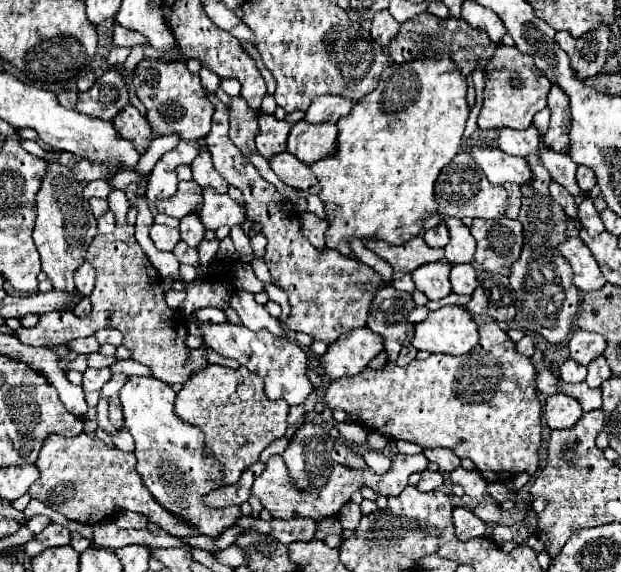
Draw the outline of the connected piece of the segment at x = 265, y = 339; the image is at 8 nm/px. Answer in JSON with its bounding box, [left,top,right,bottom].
[188,312,313,407]

